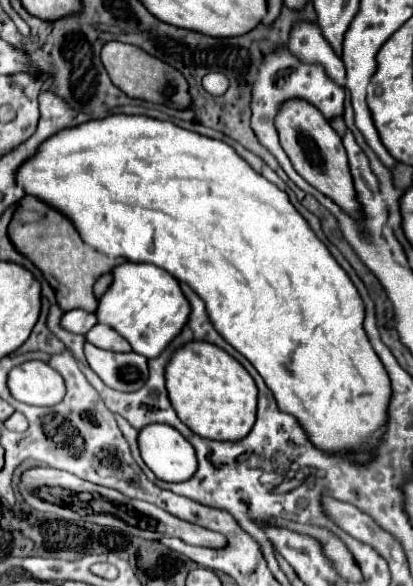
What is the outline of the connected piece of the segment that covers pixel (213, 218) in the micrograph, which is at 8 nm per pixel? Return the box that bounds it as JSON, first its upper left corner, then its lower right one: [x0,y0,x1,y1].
[17,115,391,461]

